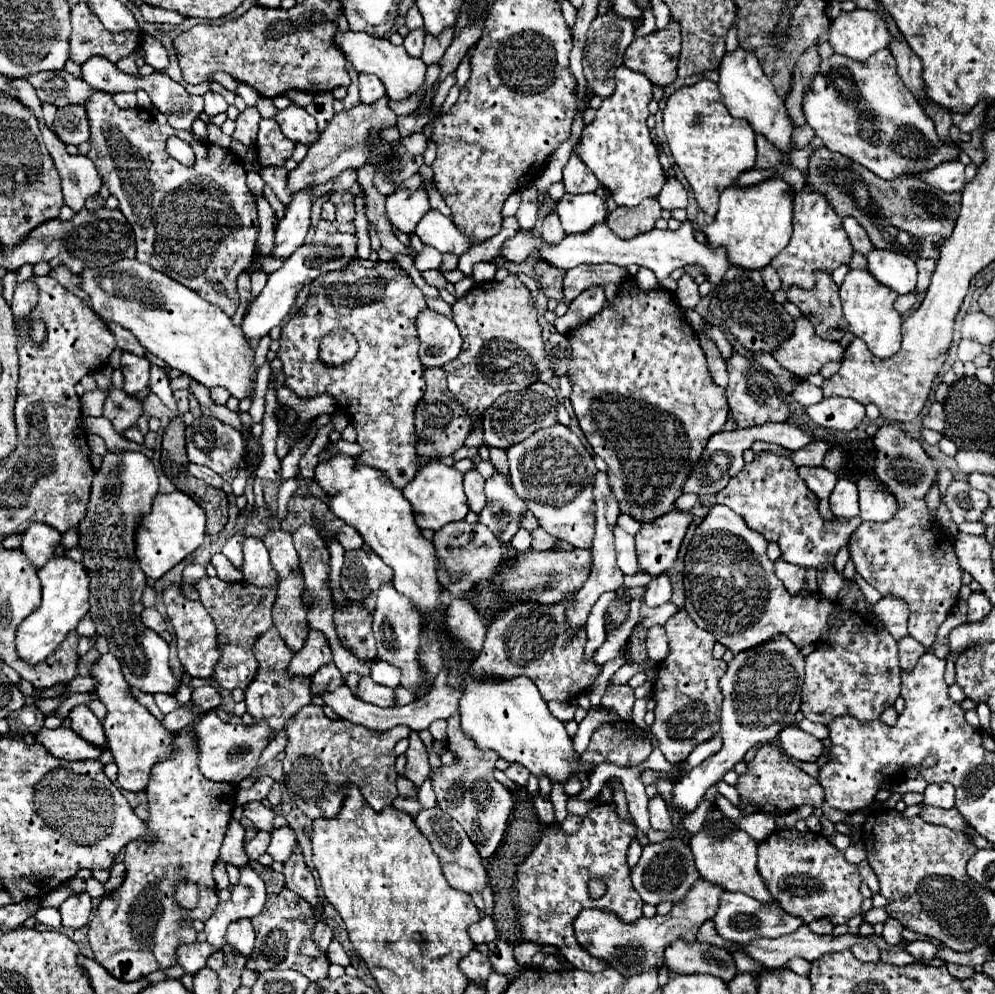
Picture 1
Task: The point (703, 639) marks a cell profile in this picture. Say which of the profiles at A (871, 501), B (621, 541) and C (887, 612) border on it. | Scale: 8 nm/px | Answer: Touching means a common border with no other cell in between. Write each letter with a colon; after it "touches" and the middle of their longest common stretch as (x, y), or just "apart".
A: apart
B: apart
C: apart

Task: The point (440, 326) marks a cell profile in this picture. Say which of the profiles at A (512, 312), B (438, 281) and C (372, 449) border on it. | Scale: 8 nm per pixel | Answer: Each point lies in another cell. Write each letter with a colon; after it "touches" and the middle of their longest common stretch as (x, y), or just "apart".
A: touches (461, 341)
B: apart
C: touches (417, 336)

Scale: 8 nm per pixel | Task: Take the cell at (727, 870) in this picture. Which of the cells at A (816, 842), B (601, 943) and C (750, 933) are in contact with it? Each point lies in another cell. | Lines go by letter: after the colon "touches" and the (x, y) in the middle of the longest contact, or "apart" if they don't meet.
A: touches (762, 876)
B: touches (712, 883)
C: touches (749, 896)

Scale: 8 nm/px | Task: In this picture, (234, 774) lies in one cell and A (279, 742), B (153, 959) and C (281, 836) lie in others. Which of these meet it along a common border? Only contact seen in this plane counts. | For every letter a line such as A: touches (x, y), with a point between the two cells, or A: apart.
A: touches (263, 751)
B: touches (198, 766)
C: apart

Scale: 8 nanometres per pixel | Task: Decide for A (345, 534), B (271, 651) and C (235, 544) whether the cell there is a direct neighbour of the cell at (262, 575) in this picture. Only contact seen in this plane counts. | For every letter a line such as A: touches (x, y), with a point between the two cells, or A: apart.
A: apart
B: apart
C: touches (243, 553)

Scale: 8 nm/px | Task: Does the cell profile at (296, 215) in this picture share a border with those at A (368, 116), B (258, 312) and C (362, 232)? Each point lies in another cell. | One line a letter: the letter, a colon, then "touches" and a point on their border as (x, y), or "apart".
A: touches (304, 188)
B: touches (294, 251)
C: apart

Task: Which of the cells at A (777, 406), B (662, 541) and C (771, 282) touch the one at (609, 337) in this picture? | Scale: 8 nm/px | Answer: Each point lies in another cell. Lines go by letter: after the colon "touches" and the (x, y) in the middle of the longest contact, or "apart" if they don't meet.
A: touches (728, 404)
B: touches (658, 517)
C: apart

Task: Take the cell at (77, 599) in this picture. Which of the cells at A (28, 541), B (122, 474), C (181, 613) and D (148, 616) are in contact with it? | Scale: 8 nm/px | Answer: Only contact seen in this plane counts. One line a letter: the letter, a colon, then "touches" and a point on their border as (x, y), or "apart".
A: touches (45, 563)
B: touches (89, 585)
C: apart
D: apart

